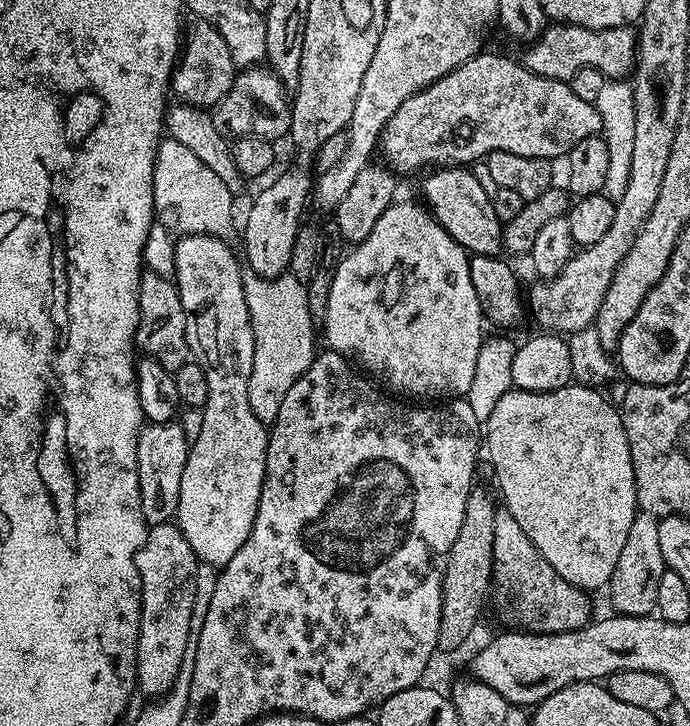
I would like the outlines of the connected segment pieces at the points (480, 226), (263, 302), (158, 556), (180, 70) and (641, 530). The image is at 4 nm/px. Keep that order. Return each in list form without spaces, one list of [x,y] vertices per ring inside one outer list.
[[[440,166],[425,176],[428,177],[424,180],[423,203],[433,218],[447,230],[450,238],[454,238],[454,242],[461,244],[465,252],[472,256],[500,256],[504,246],[504,225],[501,224],[498,214],[494,214],[489,189],[484,189],[485,181],[480,181],[472,170],[464,166]]]
[[[290,274],[274,280],[249,275],[244,281],[244,294],[256,339],[248,397],[254,414],[266,426],[271,426],[278,418],[278,410],[282,410],[282,398],[286,398],[286,390],[294,386],[294,382],[312,365],[317,355],[318,347],[312,337],[314,323],[307,309],[305,285]]]
[[[175,523],[154,524],[148,529],[148,537],[136,555],[140,575],[140,633],[136,647],[136,686],[145,697],[161,698],[170,692],[178,678],[189,637],[190,614],[194,610],[195,570],[197,558],[190,550],[190,542],[181,534]]]
[[[196,18],[191,22],[193,24],[189,28],[187,25],[182,36],[182,55],[172,73],[170,92],[177,101],[212,110],[219,100],[226,98],[238,69],[230,58],[230,46],[226,46],[222,34],[205,20]]]
[[[640,512],[626,534],[626,546],[622,546],[622,555],[618,557],[618,566],[614,566],[612,579],[606,585],[606,592],[612,595],[612,604],[622,616],[651,616],[656,612],[658,582],[666,570],[662,558],[662,546],[658,546],[658,526],[660,520],[648,512]]]

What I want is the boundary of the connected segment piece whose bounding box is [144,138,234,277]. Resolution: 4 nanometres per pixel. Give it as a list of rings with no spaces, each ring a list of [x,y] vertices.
[[[171,138],[161,139],[160,145],[156,148],[156,161],[154,162],[154,174],[152,175],[152,225],[144,243],[144,264],[147,271],[159,276],[171,277],[176,270],[174,266],[174,254],[176,253],[174,241],[183,235],[223,237],[225,235],[224,231],[232,224],[232,196],[234,196],[233,189],[228,188],[226,182],[222,182],[222,178],[218,178],[218,174],[214,174],[214,170],[210,170],[210,166],[206,166],[206,162],[202,162],[202,158],[197,158],[194,150],[189,150],[187,146],[182,146],[182,142]]]

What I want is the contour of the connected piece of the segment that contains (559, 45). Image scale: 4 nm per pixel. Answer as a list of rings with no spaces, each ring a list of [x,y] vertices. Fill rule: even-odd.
[[[556,22],[525,47],[528,49],[522,55],[522,63],[534,74],[565,82],[583,68],[598,70],[608,80],[622,80],[631,77],[636,67],[637,39],[637,29],[632,26],[590,30],[586,26]]]

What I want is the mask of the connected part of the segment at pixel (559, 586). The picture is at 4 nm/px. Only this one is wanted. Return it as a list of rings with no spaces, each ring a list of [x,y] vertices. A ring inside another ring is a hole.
[[[506,510],[496,513],[494,522],[494,558],[492,559],[492,578],[494,581],[494,592],[497,592],[505,600],[504,608],[508,616],[513,620],[515,627],[529,632],[573,632],[589,623],[593,615],[592,608],[588,605],[585,589],[576,588],[570,582],[566,582],[550,565],[542,554],[534,546],[526,534],[514,522],[514,518]]]

